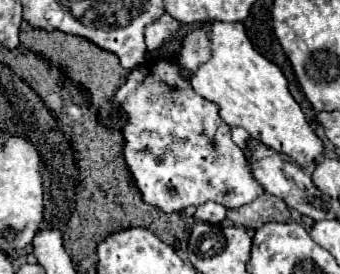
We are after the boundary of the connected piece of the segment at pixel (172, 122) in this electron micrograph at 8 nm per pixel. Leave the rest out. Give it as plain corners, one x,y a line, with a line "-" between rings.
199,28
183,38
183,48
177,62
155,60
133,68
127,82
115,94
117,102
129,116
129,124
123,128
125,162
133,174
137,188
143,194
143,200
161,208
163,212
181,212
187,206
199,206
207,200
215,200
225,208
239,208
263,194
263,188
259,188
259,184
251,180
251,172
247,172
247,160
243,150
231,140
227,124
219,120
219,108
215,108
215,104
211,104
209,100
203,100
203,96
195,94
189,80
179,78
177,64
183,64
187,70
195,72
195,68
209,60
209,56
211,50
207,30

